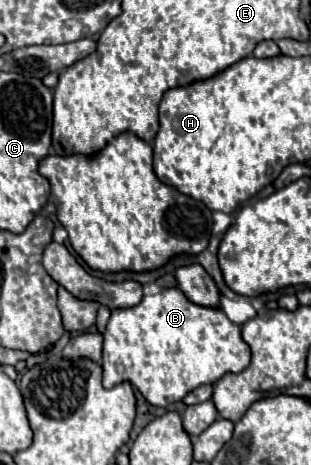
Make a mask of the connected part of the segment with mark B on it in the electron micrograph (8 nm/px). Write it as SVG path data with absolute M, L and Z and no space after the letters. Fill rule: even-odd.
M178 288L162 290L154 296L144 296L140 304L132 308L112 310L110 322L104 332L102 346L102 384L112 388L120 382L130 382L152 406L166 408L172 402L182 400L194 388L218 382L228 372L242 372L250 364L250 348L240 336L240 326L232 324L222 310L204 308L192 304Z

